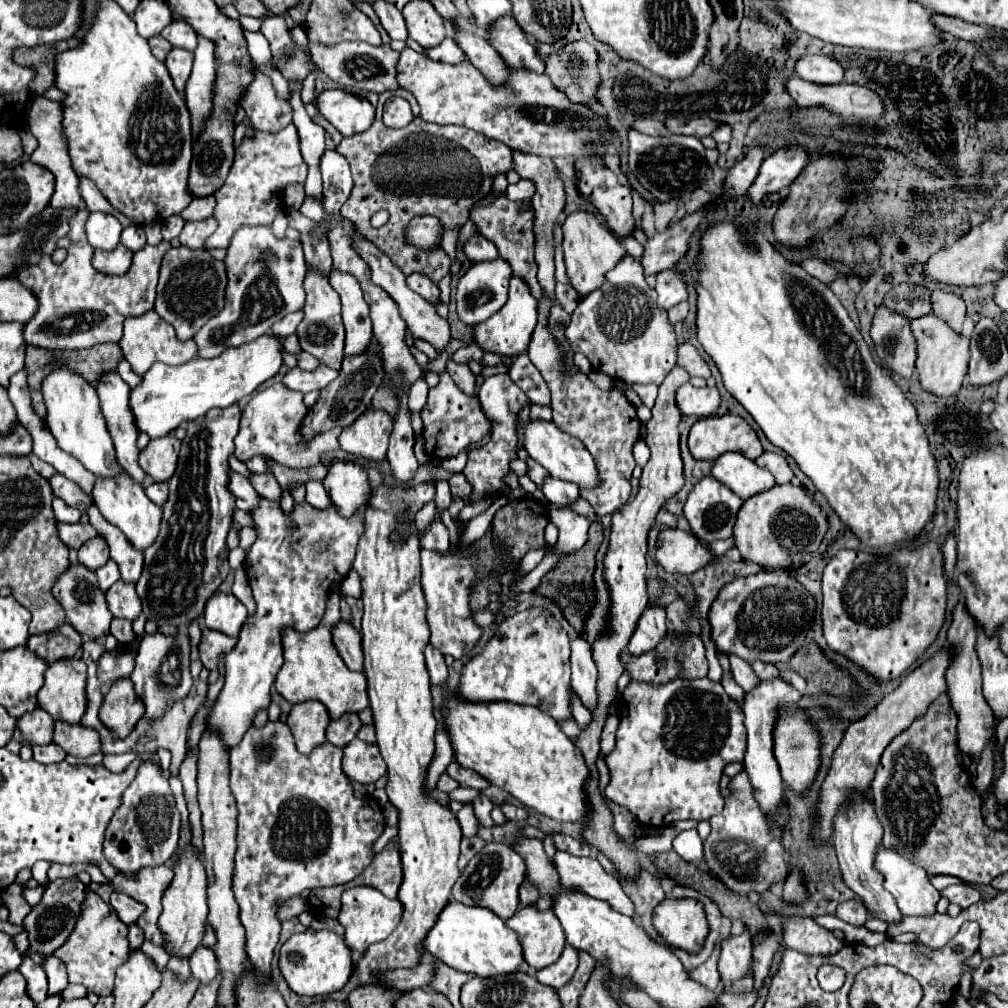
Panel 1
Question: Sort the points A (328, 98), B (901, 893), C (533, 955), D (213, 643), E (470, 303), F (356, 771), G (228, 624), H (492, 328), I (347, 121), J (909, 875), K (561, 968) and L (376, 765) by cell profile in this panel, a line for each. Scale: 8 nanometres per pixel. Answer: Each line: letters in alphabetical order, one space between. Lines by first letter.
A I
B J
C
D
E
F L
G
H
K

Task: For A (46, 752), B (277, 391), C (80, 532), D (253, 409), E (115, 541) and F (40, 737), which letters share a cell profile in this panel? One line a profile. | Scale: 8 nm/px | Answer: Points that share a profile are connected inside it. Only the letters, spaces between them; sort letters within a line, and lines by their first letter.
A
B D
C
E
F

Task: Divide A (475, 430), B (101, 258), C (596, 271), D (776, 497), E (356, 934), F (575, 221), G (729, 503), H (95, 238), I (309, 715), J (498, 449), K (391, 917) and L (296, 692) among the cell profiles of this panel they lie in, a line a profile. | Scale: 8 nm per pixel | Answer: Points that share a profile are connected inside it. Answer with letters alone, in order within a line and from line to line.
A
B
C F
D
E K
G
H
I
J
L

